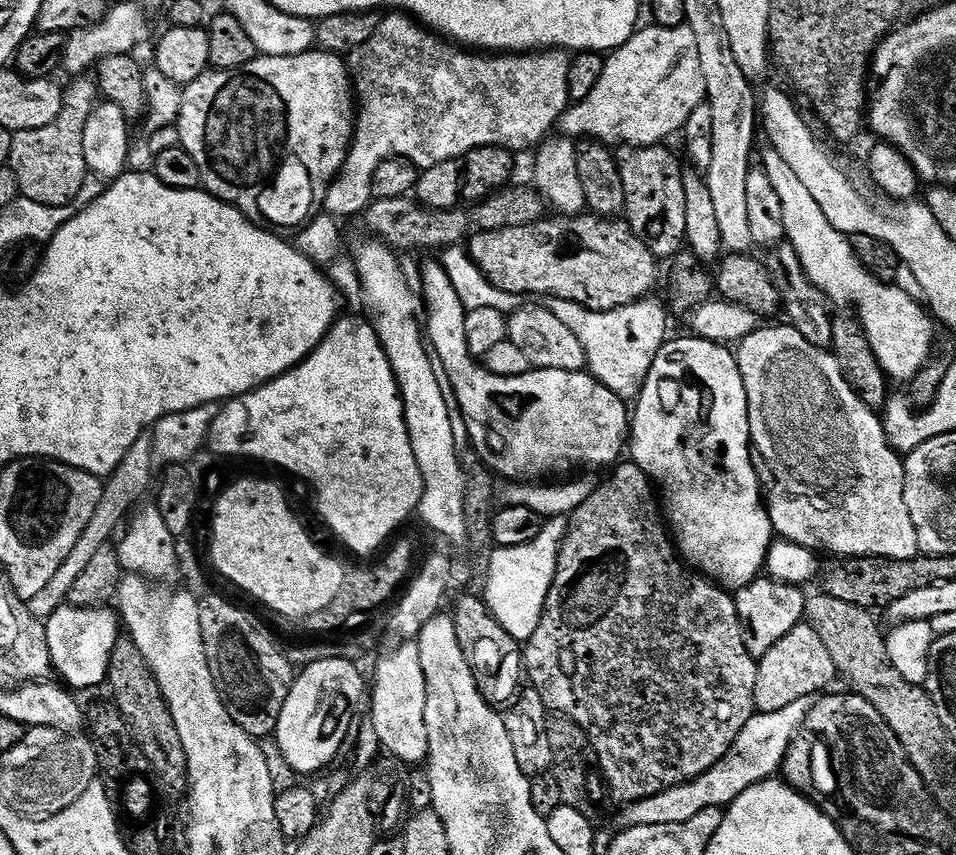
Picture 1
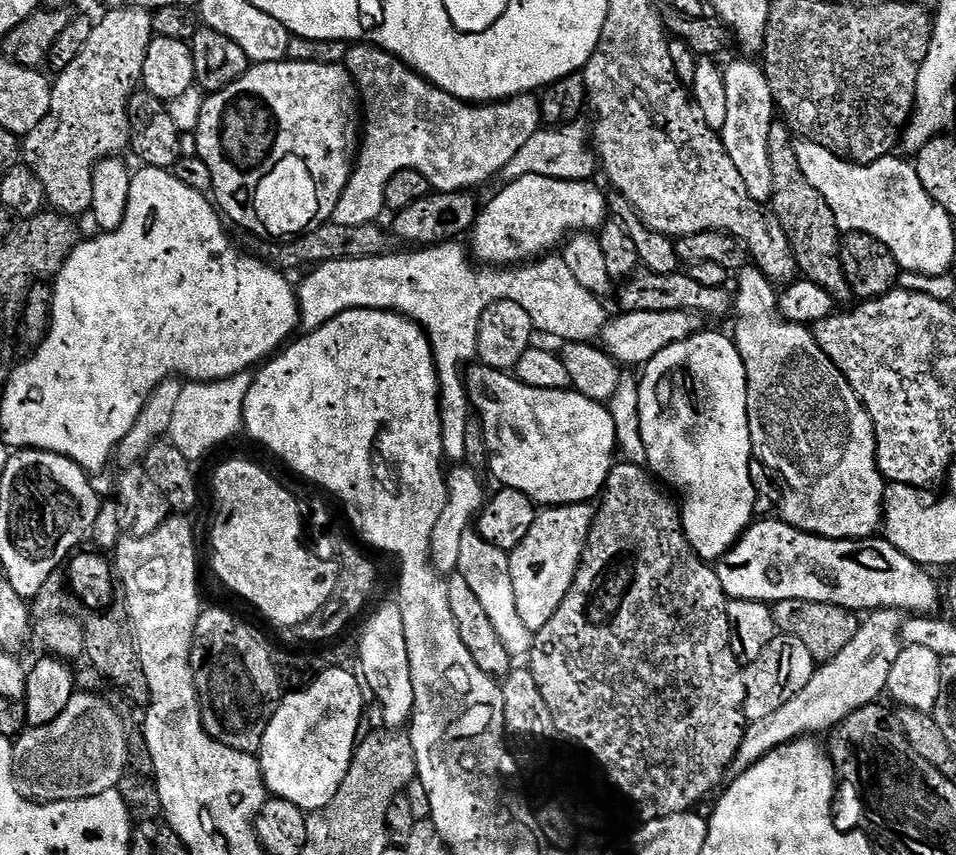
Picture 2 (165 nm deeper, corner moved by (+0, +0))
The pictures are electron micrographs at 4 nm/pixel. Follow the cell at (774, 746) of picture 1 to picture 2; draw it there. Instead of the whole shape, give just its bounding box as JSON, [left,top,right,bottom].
[730,608,902,776]

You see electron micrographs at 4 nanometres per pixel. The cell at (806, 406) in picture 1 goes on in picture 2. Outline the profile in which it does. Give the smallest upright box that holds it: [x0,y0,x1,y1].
[734,266,886,540]

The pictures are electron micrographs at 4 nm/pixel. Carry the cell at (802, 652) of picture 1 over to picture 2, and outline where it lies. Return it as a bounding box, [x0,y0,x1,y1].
[743,634,818,721]

